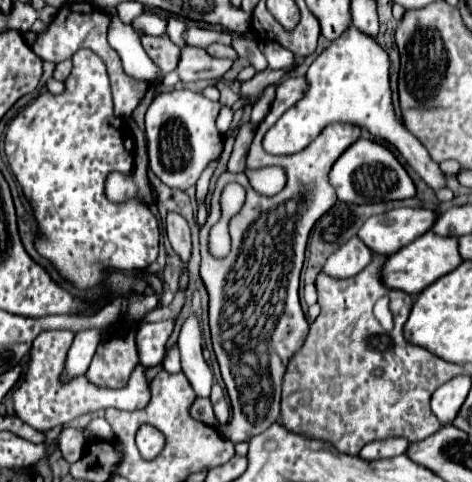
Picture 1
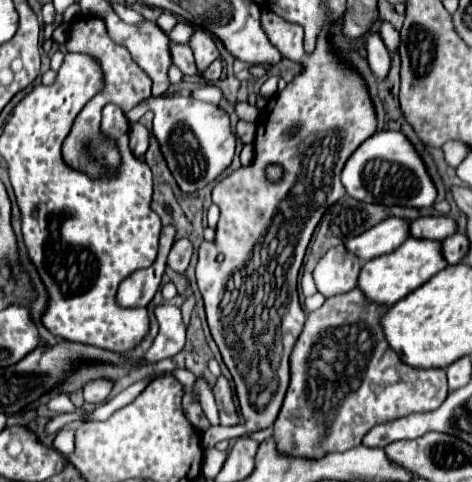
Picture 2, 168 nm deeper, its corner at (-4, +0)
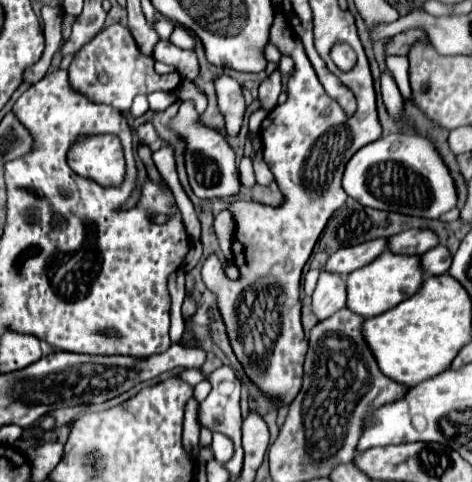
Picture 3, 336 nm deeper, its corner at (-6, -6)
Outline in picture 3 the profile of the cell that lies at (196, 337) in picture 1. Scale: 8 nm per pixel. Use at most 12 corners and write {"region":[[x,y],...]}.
{"region":[[214,435],[212,453],[222,463],[234,455],[232,441],[224,435]]}

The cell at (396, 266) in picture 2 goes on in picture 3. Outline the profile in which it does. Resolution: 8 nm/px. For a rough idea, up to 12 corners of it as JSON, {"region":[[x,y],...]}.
{"region":[[378,255],[346,277],[346,307],[376,317],[420,289],[418,257]]}

